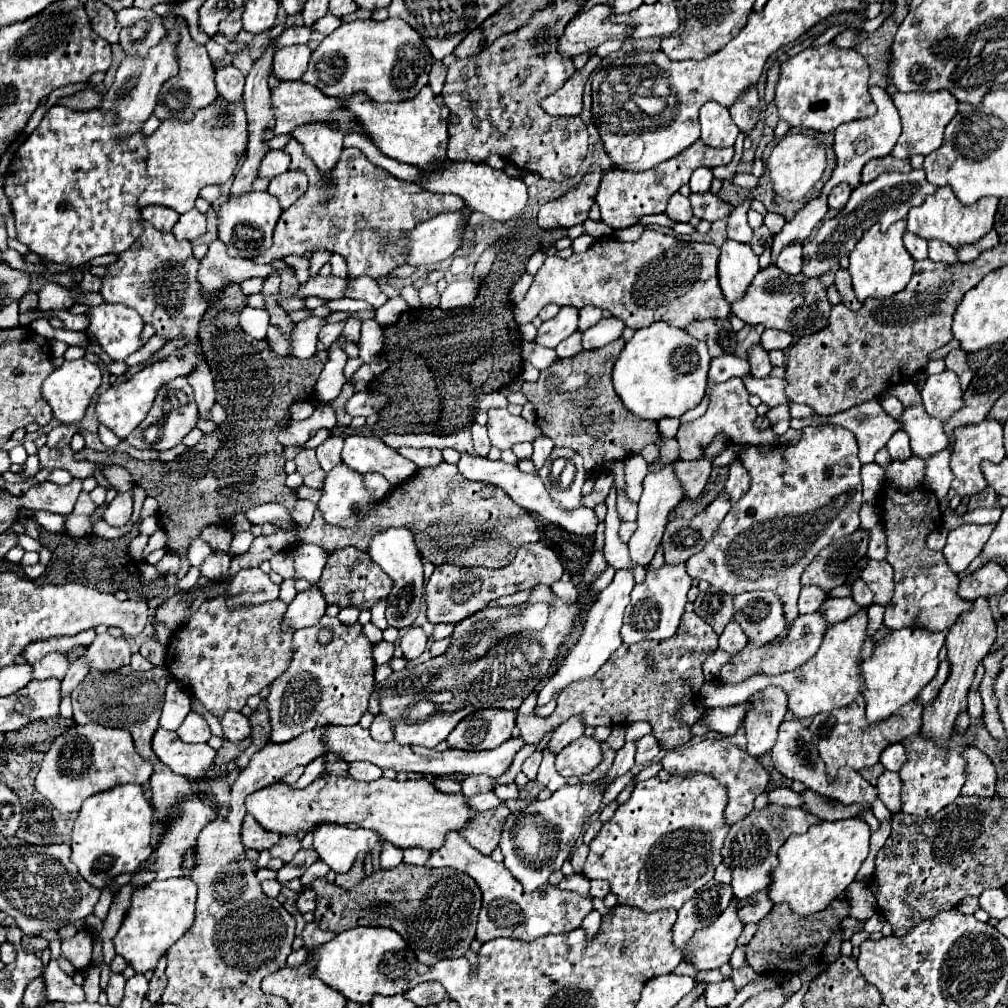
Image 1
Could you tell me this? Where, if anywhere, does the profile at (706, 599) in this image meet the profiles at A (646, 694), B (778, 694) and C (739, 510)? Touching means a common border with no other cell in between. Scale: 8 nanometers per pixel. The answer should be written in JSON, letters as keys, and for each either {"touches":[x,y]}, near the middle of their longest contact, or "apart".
{"A":{"touches":[706,622]},"B":"apart","C":{"touches":[723,591]}}

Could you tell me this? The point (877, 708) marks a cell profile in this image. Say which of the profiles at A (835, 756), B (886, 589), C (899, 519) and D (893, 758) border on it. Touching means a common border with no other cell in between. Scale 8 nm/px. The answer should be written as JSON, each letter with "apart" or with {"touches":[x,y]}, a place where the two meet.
{"A":{"touches":[885,718]},"B":"apart","C":{"touches":[919,627]},"D":"apart"}

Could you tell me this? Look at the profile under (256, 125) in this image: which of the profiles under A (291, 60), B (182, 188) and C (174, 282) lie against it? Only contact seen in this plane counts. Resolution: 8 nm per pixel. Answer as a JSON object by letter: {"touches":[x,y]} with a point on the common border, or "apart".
{"A":{"touches":[272,61]},"B":{"touches":[247,124]},"C":"apart"}

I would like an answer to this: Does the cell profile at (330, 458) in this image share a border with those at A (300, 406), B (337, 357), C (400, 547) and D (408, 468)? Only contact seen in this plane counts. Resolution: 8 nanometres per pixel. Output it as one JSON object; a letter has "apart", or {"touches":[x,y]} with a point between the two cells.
{"A":"apart","B":"apart","C":"apart","D":{"touches":[341,451]}}

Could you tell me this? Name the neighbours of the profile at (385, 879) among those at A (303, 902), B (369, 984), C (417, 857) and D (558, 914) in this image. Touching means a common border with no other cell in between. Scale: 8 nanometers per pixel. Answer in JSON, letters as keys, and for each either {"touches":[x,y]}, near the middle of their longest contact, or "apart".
{"A":{"touches":[316,896]},"B":{"touches":[391,929]},"C":{"touches":[414,864]},"D":{"touches":[480,904]}}

